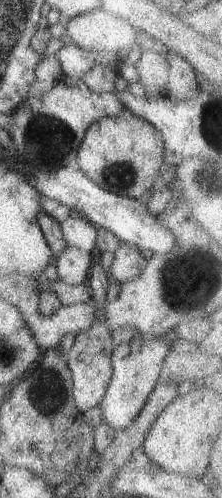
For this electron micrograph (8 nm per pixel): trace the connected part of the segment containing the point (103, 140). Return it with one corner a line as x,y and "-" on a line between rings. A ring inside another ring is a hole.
123,110
115,116
108,116
96,120
88,126
84,132
81,142
77,147
73,166
80,170
88,179
91,179
98,187
115,193
119,196
129,198
144,198
159,180
162,170
163,160
163,141
160,133
156,131
147,121
137,118
128,110

